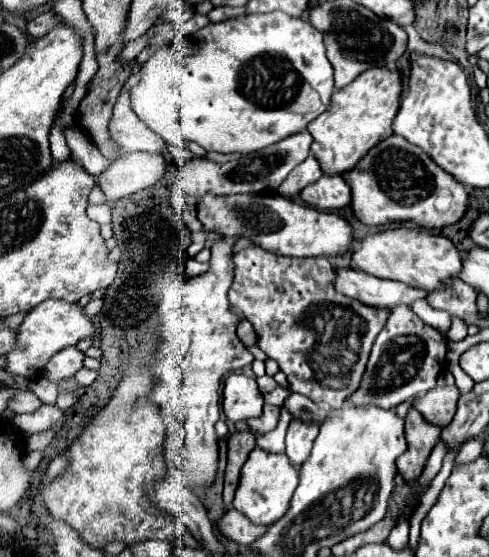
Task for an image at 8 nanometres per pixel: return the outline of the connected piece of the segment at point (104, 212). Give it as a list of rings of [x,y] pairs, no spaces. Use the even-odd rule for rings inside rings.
[[[103,203],[103,205],[89,205],[87,207],[87,215],[89,215],[89,219],[93,219],[93,221],[97,221],[101,225],[111,221],[111,209],[109,209],[107,203]]]

